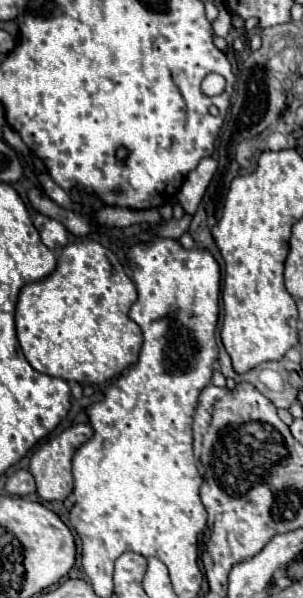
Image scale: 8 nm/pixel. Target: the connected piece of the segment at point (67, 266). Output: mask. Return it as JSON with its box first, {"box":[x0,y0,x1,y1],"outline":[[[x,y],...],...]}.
{"box":[16,241,142,383],"outline":[[[78,241],[62,249],[58,267],[46,279],[28,283],[20,289],[16,303],[16,333],[28,363],[46,375],[76,383],[104,383],[120,375],[138,359],[142,345],[140,327],[130,321],[128,311],[136,299],[136,287],[127,275],[114,273],[106,249],[98,241]]]}

